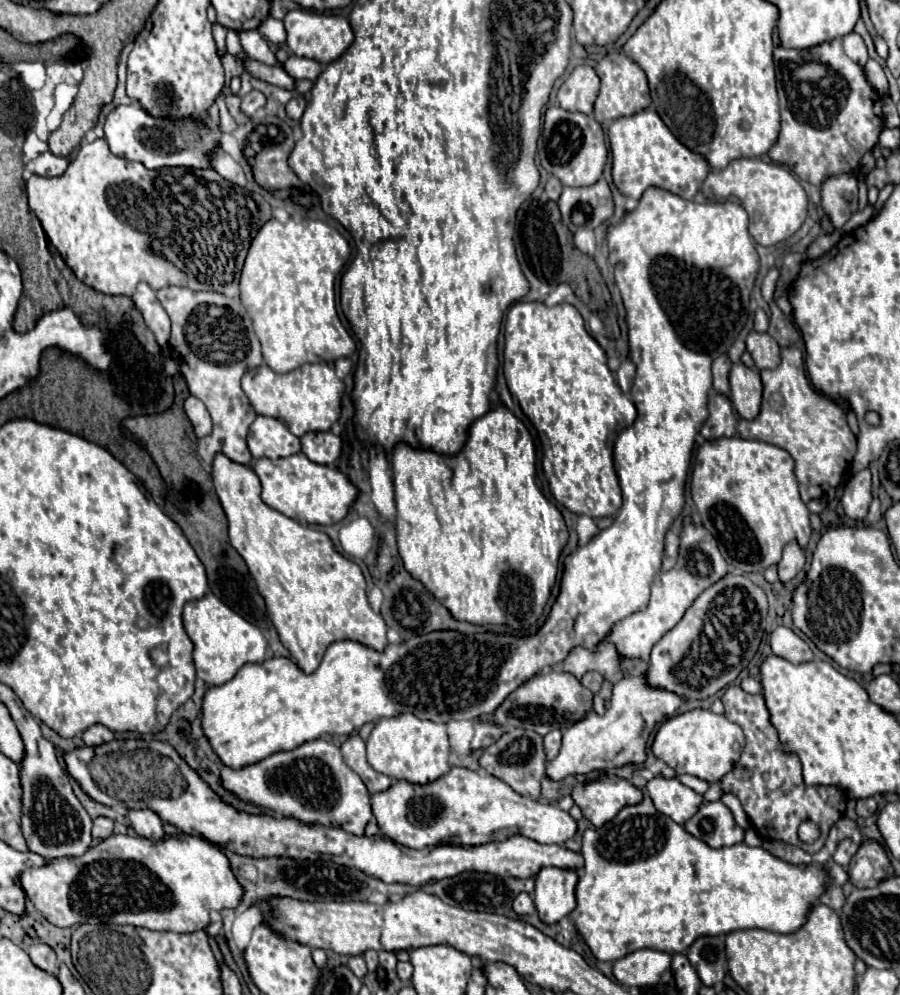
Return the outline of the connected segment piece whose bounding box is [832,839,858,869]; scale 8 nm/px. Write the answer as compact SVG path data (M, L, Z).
M844 839L844 841L838 843L836 853L832 855L832 859L834 859L838 865L842 865L842 867L846 869L848 863L850 863L850 859L852 859L852 855L854 855L856 851L858 851L858 845L856 845L854 841L850 841L850 839Z

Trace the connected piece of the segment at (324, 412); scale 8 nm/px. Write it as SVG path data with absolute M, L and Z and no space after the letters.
M262 363L242 377L242 389L258 415L274 417L282 421L296 437L302 437L310 431L328 431L338 421L344 383L326 363L306 363L284 375L274 373Z

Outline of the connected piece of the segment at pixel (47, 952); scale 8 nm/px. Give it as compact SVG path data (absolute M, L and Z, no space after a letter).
M36 943L28 949L28 955L32 959L34 965L38 965L40 969L52 973L52 975L57 975L58 973L58 960L54 949L46 943Z

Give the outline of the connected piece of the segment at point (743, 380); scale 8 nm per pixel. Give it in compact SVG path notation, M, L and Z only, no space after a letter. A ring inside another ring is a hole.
M734 363L730 369L730 399L742 419L754 419L762 401L760 373L744 363Z

